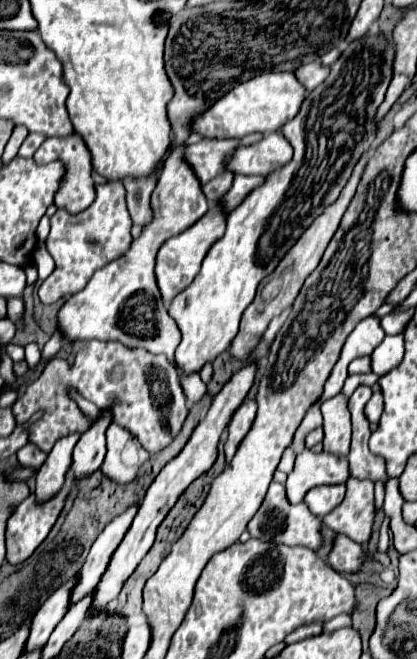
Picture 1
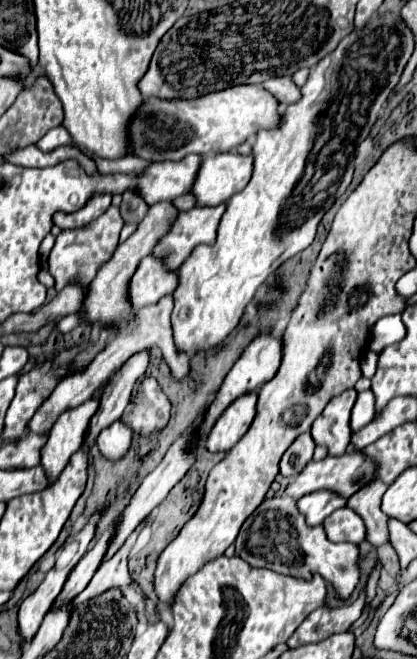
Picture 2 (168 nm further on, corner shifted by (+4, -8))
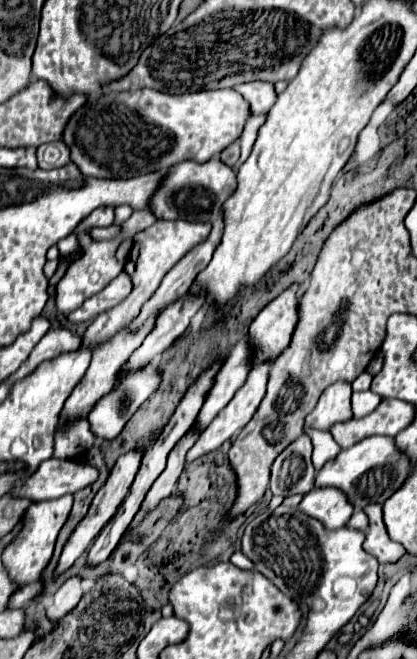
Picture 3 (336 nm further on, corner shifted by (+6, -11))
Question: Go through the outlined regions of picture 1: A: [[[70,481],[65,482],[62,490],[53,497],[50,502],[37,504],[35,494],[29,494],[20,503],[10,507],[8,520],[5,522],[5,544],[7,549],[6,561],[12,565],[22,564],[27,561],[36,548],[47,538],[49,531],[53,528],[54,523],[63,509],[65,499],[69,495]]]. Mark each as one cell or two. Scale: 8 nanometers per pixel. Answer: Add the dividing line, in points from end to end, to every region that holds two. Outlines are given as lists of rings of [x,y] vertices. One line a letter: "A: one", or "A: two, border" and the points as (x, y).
A: one

